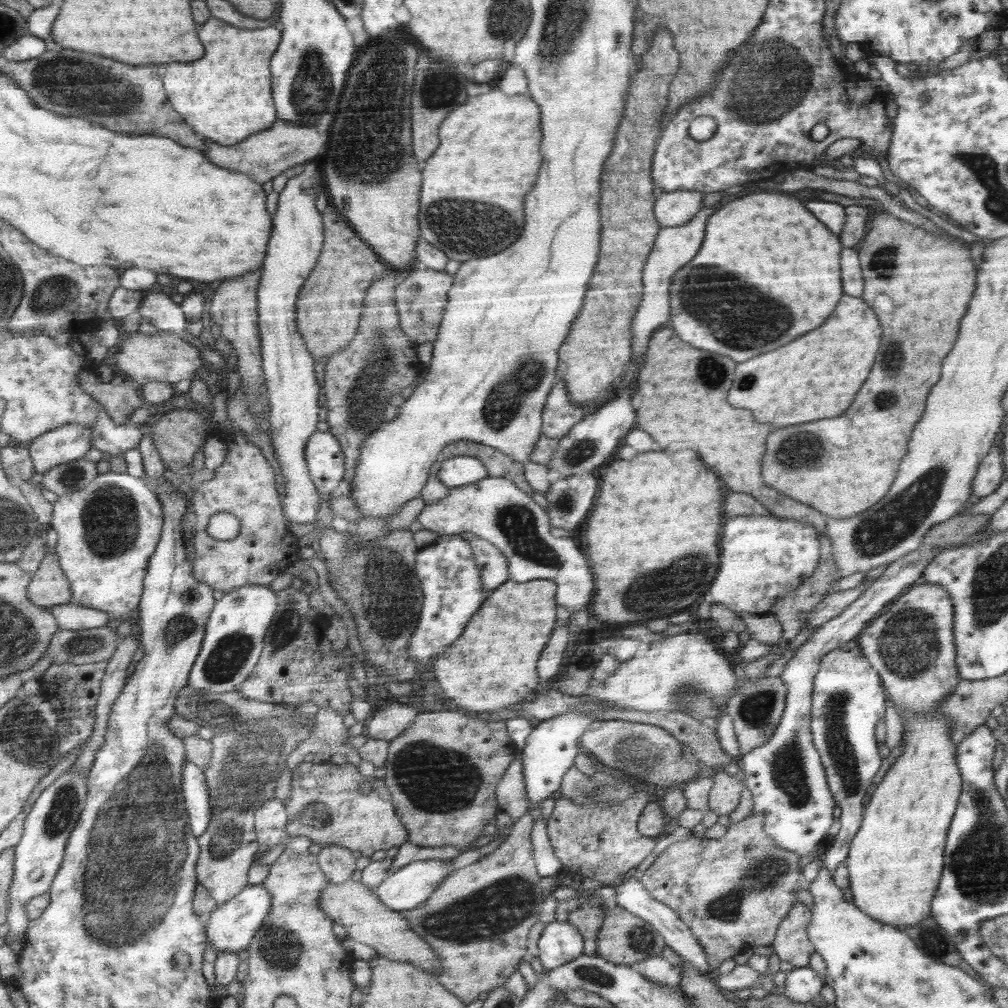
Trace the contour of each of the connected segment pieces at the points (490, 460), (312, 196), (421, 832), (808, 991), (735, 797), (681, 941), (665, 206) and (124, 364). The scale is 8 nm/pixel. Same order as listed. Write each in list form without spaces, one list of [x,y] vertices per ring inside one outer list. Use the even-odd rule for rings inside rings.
[[[462,439],[447,444],[439,454],[446,459],[455,456],[473,456],[482,462],[488,471],[487,476],[512,480],[520,489],[532,496],[533,488],[526,480],[523,464],[518,460],[512,460],[501,450],[486,446],[484,443]]]
[[[305,169],[304,172],[290,178],[279,194],[276,214],[274,214],[274,231],[271,235],[267,256],[262,264],[263,277],[259,283],[259,325],[261,328],[261,354],[263,357],[263,372],[266,380],[267,392],[271,402],[271,445],[282,474],[286,480],[286,487],[282,487],[284,495],[284,516],[292,524],[308,524],[316,520],[316,512],[320,506],[318,492],[312,484],[306,461],[306,446],[308,439],[317,431],[316,424],[320,422],[320,407],[324,405],[324,384],[320,384],[320,376],[316,376],[316,360],[308,350],[308,340],[304,340],[302,332],[296,327],[296,309],[294,303],[302,290],[307,278],[315,269],[322,254],[324,243],[324,224],[322,212],[316,209],[316,192],[320,184],[318,170]]]
[[[457,709],[420,712],[398,738],[390,740],[385,783],[394,797],[395,812],[407,825],[412,844],[424,847],[452,845],[461,849],[462,854],[470,850],[468,846],[480,835],[490,836],[497,832],[493,822],[503,810],[496,800],[496,787],[516,759],[516,752],[521,752],[521,749],[508,736],[505,722],[488,722],[490,717],[484,718],[484,722],[474,720],[472,714],[464,716],[464,711]]]
[[[809,965],[795,967],[786,973],[784,990],[781,994],[794,1002],[812,1002],[825,985],[822,977]]]
[[[722,770],[706,772],[714,781],[709,792],[709,808],[718,816],[729,815],[740,802],[740,792],[744,786],[738,778]]]
[[[626,874],[620,878],[620,881],[616,884],[616,896],[613,898],[612,905],[617,905],[627,909],[628,912],[635,913],[636,916],[643,917],[648,924],[652,925],[652,928],[656,929],[663,935],[663,939],[666,941],[667,946],[672,948],[680,956],[682,962],[691,964],[695,971],[698,971],[701,975],[710,975],[709,964],[706,960],[706,955],[702,950],[702,945],[696,940],[696,937],[692,934],[687,924],[684,924],[683,920],[680,920],[679,915],[674,909],[668,907],[663,902],[656,901],[654,897],[648,892],[648,889],[640,882],[638,877],[632,874]]]
[[[698,190],[662,192],[655,204],[657,220],[665,227],[680,226],[688,222],[703,208],[704,196]]]
[[[141,331],[128,333],[122,337],[118,346],[120,351],[115,356],[115,365],[125,374],[126,380],[137,382],[138,385],[144,386],[157,380],[170,382],[173,385],[188,378],[195,381],[199,378],[196,376],[198,370],[204,368],[200,348],[175,332],[159,331],[155,335]]]

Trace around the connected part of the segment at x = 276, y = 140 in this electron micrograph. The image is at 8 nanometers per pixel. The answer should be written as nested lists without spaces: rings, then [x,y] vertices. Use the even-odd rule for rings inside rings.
[[[286,120],[286,122],[276,122],[276,128],[250,136],[236,146],[224,146],[214,140],[208,140],[206,154],[208,158],[216,160],[216,164],[220,164],[232,172],[240,172],[242,176],[263,185],[286,170],[296,165],[308,164],[308,160],[322,154],[324,148],[327,148],[326,142],[328,142],[329,136],[329,130],[319,132],[317,124],[294,124]]]

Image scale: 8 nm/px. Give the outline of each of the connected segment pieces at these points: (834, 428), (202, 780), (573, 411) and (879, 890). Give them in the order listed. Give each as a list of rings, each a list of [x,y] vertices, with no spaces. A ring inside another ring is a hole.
[[[882,207],[874,210],[875,216],[857,247],[865,282],[864,300],[868,300],[876,312],[891,313],[893,307],[896,312],[904,306],[906,312],[914,314],[880,314],[880,324],[884,324],[884,344],[880,344],[876,364],[844,416],[774,430],[772,440],[768,440],[768,456],[764,456],[763,462],[764,480],[768,480],[771,489],[776,488],[787,497],[836,520],[866,511],[890,490],[898,472],[898,464],[908,452],[912,428],[926,410],[930,388],[940,380],[942,360],[956,342],[960,318],[966,314],[970,298],[976,290],[974,264],[968,260],[968,248],[960,240],[954,240],[955,237],[948,235],[936,235],[902,221]],[[886,354],[896,354],[894,358],[898,360],[892,362]]]
[[[188,760],[184,771],[184,786],[192,833],[200,837],[208,832],[216,818],[216,806],[206,770]]]
[[[560,380],[547,396],[547,405],[543,408],[542,435],[558,440],[565,438],[590,411],[586,406],[574,406],[564,382]]]
[[[924,583],[913,586],[904,595],[900,595],[898,599],[889,604],[885,611],[878,617],[873,619],[867,628],[856,638],[859,648],[863,650],[864,657],[876,667],[876,672],[879,672],[880,677],[883,678],[884,688],[888,691],[888,698],[896,705],[896,710],[901,716],[902,720],[906,719],[909,726],[904,728],[902,736],[902,756],[891,766],[885,775],[885,778],[877,784],[873,792],[872,799],[864,815],[863,826],[859,828],[858,834],[851,840],[850,854],[843,862],[849,872],[849,888],[852,890],[853,905],[863,909],[875,921],[878,920],[884,924],[890,924],[897,929],[902,926],[916,926],[923,922],[925,918],[929,918],[932,911],[932,900],[935,899],[936,892],[938,892],[940,874],[942,874],[944,866],[944,846],[946,846],[946,836],[948,826],[952,822],[959,796],[962,790],[962,779],[958,770],[958,754],[957,748],[951,743],[951,722],[945,714],[937,712],[937,704],[946,696],[950,696],[955,692],[960,682],[960,672],[956,668],[956,645],[954,645],[954,607],[952,599],[948,594],[946,588],[940,584]]]

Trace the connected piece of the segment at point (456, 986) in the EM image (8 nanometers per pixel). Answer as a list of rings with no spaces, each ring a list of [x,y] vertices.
[[[530,808],[514,822],[509,835],[500,846],[478,862],[454,870],[430,899],[419,907],[400,911],[407,917],[410,927],[418,933],[437,952],[442,960],[442,971],[437,970],[436,977],[444,988],[459,996],[464,1004],[478,999],[481,992],[487,993],[497,986],[504,985],[508,977],[516,970],[516,964],[526,956],[526,936],[530,936],[532,924],[536,924],[540,914],[540,904],[544,900],[540,888],[541,876],[536,874],[534,856],[532,856],[531,832],[541,809]]]

